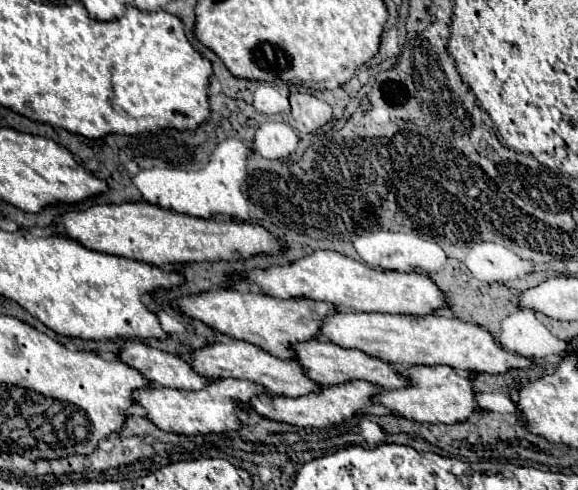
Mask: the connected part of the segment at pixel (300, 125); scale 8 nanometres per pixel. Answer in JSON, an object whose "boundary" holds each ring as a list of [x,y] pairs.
{"boundary":[[[293,89],[289,95],[289,103],[291,103],[291,113],[297,123],[297,129],[301,131],[311,133],[331,119],[331,105],[317,99],[315,95],[299,93]]]}

